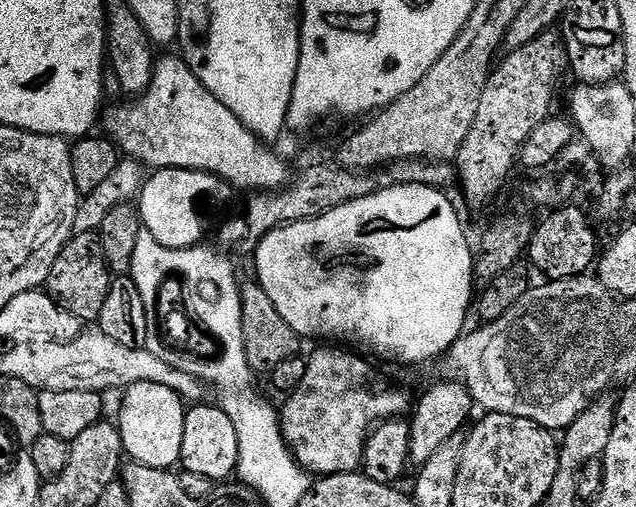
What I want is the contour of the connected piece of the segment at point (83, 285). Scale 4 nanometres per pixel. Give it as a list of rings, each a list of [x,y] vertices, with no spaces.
[[[76,233],[72,240],[66,243],[58,259],[54,259],[54,267],[50,267],[46,282],[46,292],[63,312],[74,315],[85,323],[96,323],[102,315],[102,303],[106,303],[106,295],[113,280],[99,236]]]

